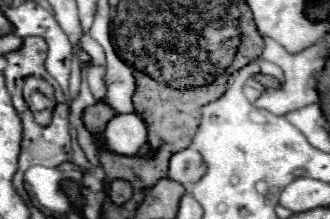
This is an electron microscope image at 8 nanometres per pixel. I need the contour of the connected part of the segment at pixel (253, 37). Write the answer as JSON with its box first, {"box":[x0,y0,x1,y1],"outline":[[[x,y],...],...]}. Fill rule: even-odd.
{"box":[230,22,264,72],"outline":[[[244,22],[242,24],[242,42],[240,42],[240,48],[236,52],[236,58],[234,58],[232,66],[230,66],[230,72],[246,66],[252,60],[256,60],[260,56],[262,48],[264,48],[264,42],[262,42],[260,32],[252,26],[252,22],[250,24]]]}

